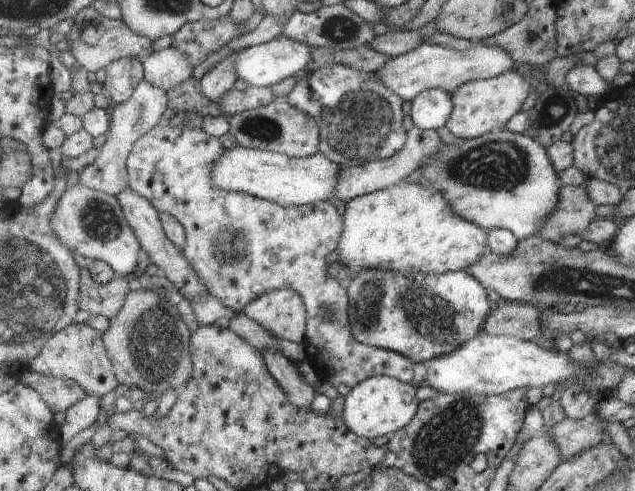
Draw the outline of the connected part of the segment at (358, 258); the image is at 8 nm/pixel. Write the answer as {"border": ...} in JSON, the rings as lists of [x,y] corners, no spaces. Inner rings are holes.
{"border":[[[409,180],[385,191],[376,191],[351,200],[346,204],[343,220],[345,229],[337,255],[339,261],[352,271],[353,276],[369,268],[423,273],[466,271],[491,252],[488,244],[488,234],[491,231],[457,215],[446,195],[436,187],[425,187]]]}

